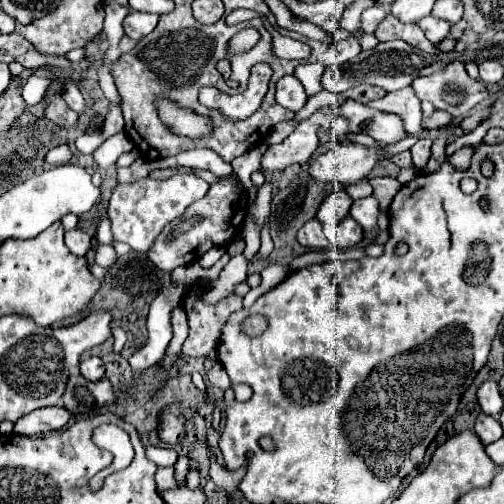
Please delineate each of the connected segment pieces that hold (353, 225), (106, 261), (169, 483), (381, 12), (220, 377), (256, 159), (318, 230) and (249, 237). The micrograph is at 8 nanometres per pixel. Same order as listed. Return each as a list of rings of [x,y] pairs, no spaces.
[[[346,217],[342,223],[336,225],[336,239],[338,239],[338,245],[342,249],[350,249],[354,245],[358,245],[364,237],[364,231],[362,227],[352,219],[352,217]]]
[[[98,242],[96,246],[95,263],[103,268],[111,268],[117,259],[114,248]]]
[[[162,467],[162,469],[158,469],[158,471],[154,473],[154,481],[156,481],[158,491],[178,487],[178,483],[176,483],[176,479],[174,479],[174,467]]]
[[[374,5],[362,13],[362,29],[364,33],[374,33],[376,25],[386,17],[386,9],[382,5]]]
[[[216,363],[207,372],[207,377],[213,387],[226,390],[231,386],[230,378],[220,363]]]
[[[258,143],[231,162],[233,171],[237,174],[245,189],[250,189],[254,186],[250,179],[251,173],[260,169],[262,155],[267,149],[267,143]]]
[[[318,219],[308,221],[300,231],[298,231],[298,241],[306,247],[306,249],[324,249],[328,247],[328,239],[322,231],[322,223]]]
[[[246,218],[243,223],[242,236],[246,244],[243,255],[250,262],[250,259],[260,248],[260,231],[258,231],[258,226],[249,218]]]

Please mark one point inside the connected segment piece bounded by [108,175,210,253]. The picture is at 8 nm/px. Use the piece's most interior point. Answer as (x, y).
(137, 212)

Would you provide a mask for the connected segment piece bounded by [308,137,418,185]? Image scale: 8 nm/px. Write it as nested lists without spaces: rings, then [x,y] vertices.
[[[406,137],[394,145],[382,147],[380,151],[354,143],[338,143],[330,151],[318,155],[316,159],[310,159],[308,173],[318,183],[336,181],[342,185],[352,185],[362,181],[372,171],[378,159],[410,149],[417,140],[416,137]]]

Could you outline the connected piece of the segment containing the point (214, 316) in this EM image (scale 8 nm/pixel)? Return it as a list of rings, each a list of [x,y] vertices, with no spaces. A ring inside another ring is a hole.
[[[192,285],[184,297],[184,309],[188,313],[190,335],[182,345],[182,353],[190,357],[206,357],[218,345],[228,317],[242,309],[242,297],[230,295],[218,305],[206,305],[202,301],[202,289]]]

